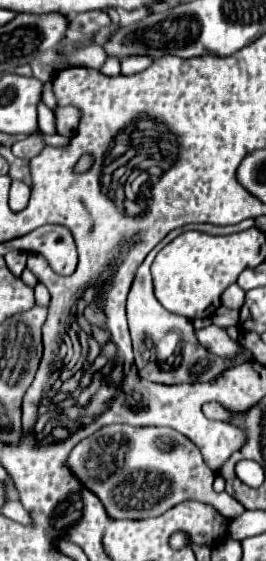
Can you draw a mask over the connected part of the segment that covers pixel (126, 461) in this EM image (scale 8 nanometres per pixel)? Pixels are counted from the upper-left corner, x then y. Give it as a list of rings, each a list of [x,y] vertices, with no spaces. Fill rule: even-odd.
[[[106,425],[98,429],[92,437],[86,437],[78,443],[78,447],[70,453],[68,459],[70,471],[74,471],[74,477],[98,495],[102,505],[106,507],[106,513],[112,519],[146,519],[146,517],[158,517],[170,507],[186,501],[186,499],[196,499],[202,503],[210,503],[218,513],[226,515],[226,519],[234,519],[242,515],[244,507],[232,499],[228,493],[216,493],[212,489],[214,483],[214,471],[206,467],[200,449],[180,435],[174,429],[160,429],[160,427],[130,427],[130,425]]]

